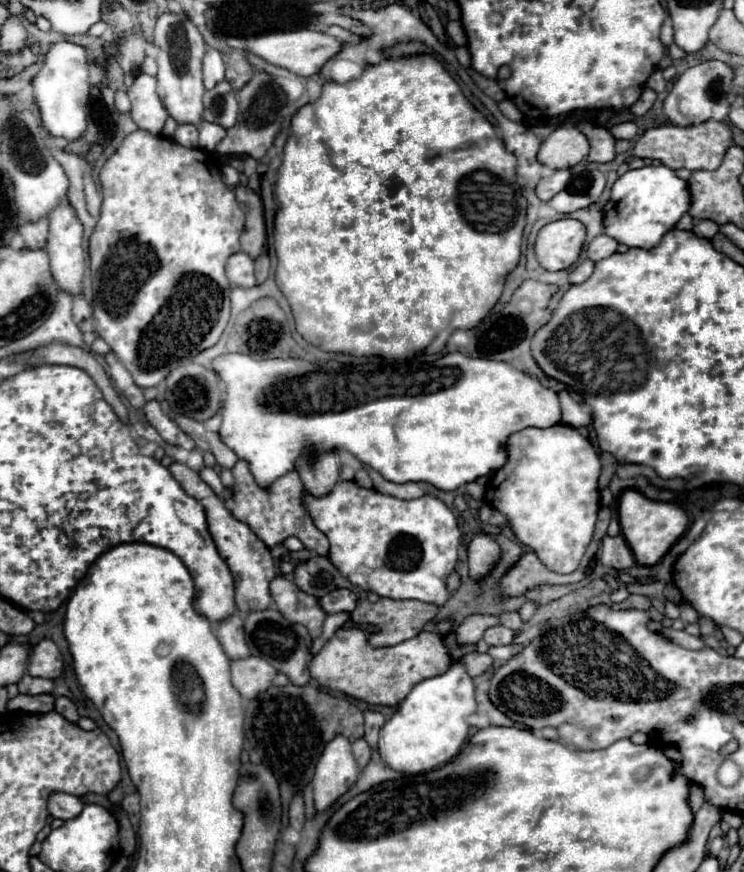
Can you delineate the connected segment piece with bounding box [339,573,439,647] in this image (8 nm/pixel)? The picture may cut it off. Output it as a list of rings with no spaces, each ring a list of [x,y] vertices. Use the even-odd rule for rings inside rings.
[[[339,573],[339,587],[345,587],[345,589],[351,589],[353,593],[359,595],[359,607],[355,607],[353,611],[353,621],[355,623],[369,623],[369,625],[379,625],[379,633],[371,637],[371,645],[375,647],[387,647],[387,645],[397,645],[405,639],[411,639],[415,637],[425,623],[429,623],[439,607],[437,605],[431,605],[431,603],[421,603],[421,601],[413,601],[413,599],[407,599],[407,601],[395,601],[395,599],[379,599],[375,605],[369,603],[367,599],[367,593],[355,585],[351,585],[341,573]]]

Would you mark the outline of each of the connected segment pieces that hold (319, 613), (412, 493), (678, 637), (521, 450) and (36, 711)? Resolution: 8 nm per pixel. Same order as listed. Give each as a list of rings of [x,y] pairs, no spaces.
[[[275,577],[269,585],[269,591],[273,605],[281,611],[281,615],[285,615],[285,619],[305,625],[313,639],[321,635],[321,625],[327,615],[317,605],[317,599],[313,595],[303,593],[293,581],[285,577]]]
[[[365,467],[365,469],[369,471],[375,489],[381,491],[381,493],[385,493],[385,495],[393,495],[393,497],[397,497],[397,499],[415,499],[415,497],[425,495],[425,493],[419,489],[417,483],[403,483],[403,485],[391,483],[391,481],[385,481],[377,471],[373,471],[373,469],[369,469],[369,467]]]
[[[663,627],[661,633],[663,633],[669,641],[673,641],[673,643],[685,647],[685,649],[701,649],[701,647],[705,647],[705,643],[703,643],[701,639],[685,633],[685,631],[675,631],[673,627]]]
[[[553,425],[545,429],[527,427],[509,437],[505,447],[507,463],[497,469],[495,477],[487,485],[485,503],[493,505],[499,513],[503,513],[509,521],[509,529],[515,537],[535,551],[541,563],[555,573],[571,573],[577,569],[595,529],[597,511],[599,511],[599,489],[597,479],[601,473],[599,457],[593,445],[573,427],[569,425]]]
[[[17,695],[17,697],[9,699],[7,707],[9,707],[9,711],[25,711],[25,713],[33,713],[33,715],[43,715],[53,709],[53,699],[51,701],[45,699],[45,703],[37,703],[37,697]]]

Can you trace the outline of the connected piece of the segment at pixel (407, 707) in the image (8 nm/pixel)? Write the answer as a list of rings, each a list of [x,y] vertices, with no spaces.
[[[457,661],[439,677],[431,677],[413,687],[413,691],[399,703],[397,711],[383,725],[379,735],[381,761],[391,769],[417,775],[437,769],[451,761],[463,747],[469,735],[467,719],[475,713],[477,703],[473,695],[473,679],[463,661]]]

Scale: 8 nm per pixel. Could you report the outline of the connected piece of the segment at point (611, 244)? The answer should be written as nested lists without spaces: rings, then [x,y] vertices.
[[[599,235],[587,245],[587,255],[591,261],[601,261],[605,257],[611,257],[615,253],[617,245],[619,243],[615,239],[611,239],[609,235]]]

